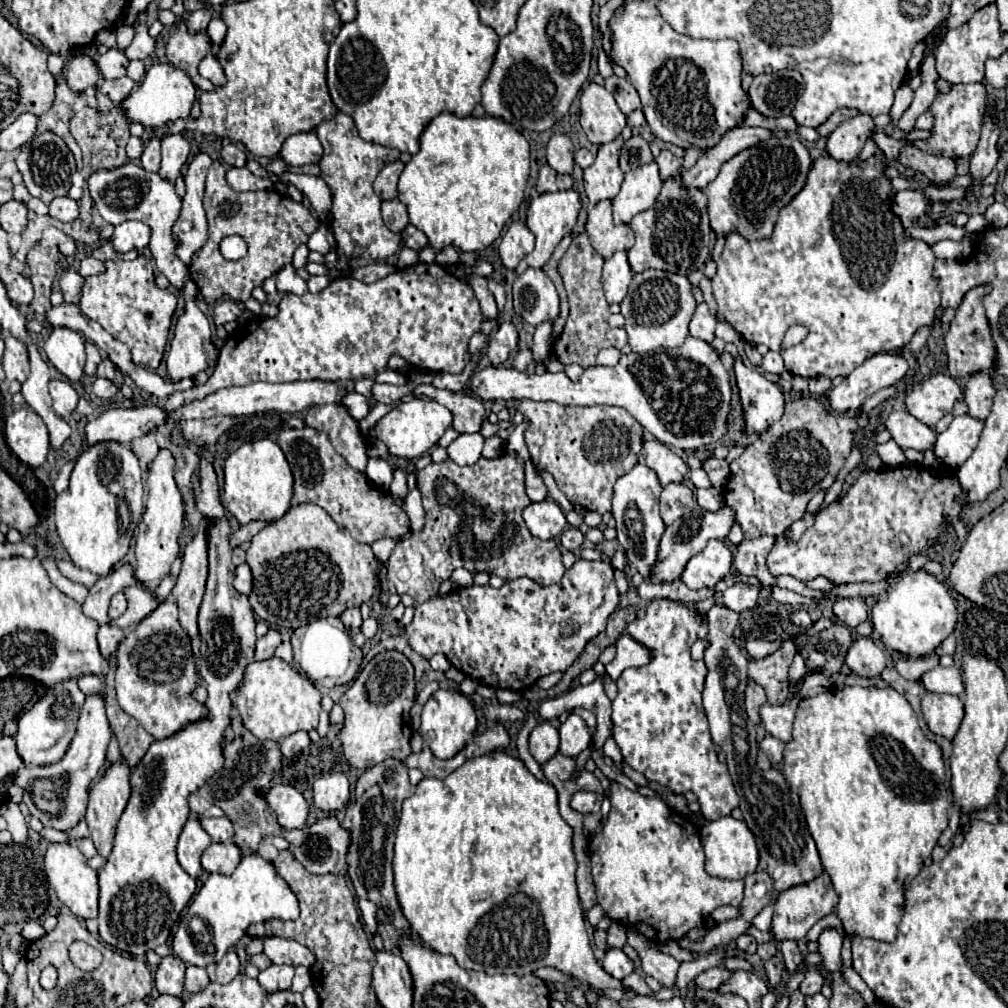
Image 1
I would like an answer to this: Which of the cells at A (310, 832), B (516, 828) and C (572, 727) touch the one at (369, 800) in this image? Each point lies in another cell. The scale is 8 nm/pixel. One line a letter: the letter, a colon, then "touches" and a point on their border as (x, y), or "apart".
A: touches (347, 846)
B: touches (392, 863)
C: apart

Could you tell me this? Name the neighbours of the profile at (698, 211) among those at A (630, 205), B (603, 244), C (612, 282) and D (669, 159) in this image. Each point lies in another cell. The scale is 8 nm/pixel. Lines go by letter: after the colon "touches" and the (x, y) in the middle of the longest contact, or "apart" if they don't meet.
A: touches (651, 206)
B: touches (634, 236)
C: touches (629, 263)
D: touches (672, 175)

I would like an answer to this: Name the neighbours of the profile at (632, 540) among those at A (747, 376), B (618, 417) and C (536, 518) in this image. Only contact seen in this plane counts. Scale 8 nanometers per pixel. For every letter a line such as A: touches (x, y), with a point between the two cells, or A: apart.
A: apart
B: touches (615, 484)
C: apart

